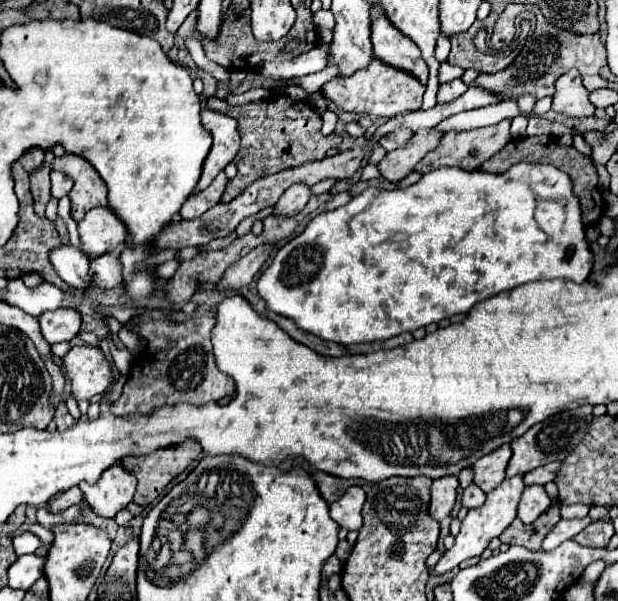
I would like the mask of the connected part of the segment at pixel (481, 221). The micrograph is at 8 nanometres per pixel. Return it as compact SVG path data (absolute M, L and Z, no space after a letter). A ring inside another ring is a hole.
M517 163L507 173L489 175L485 171L463 171L455 167L443 167L425 173L417 183L405 189L379 189L367 187L363 193L355 195L347 205L337 207L333 211L319 213L309 221L305 231L295 239L287 241L277 255L273 257L271 265L261 273L257 281L257 291L261 299L267 303L267 309L275 315L291 319L299 329L321 337L323 341L333 341L341 345L353 343L371 343L371 341L385 341L405 331L415 331L419 327L437 323L447 319L455 313L471 311L479 301L485 301L501 291L515 289L529 281L545 281L545 279L569 279L575 283L583 283L591 271L593 255L585 241L585 231L581 223L581 207L579 199L569 191L569 175L555 169L553 165L533 165L533 163Z

